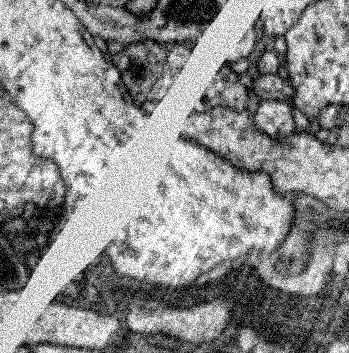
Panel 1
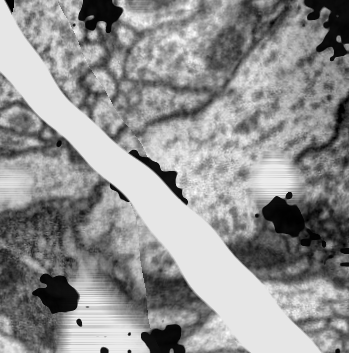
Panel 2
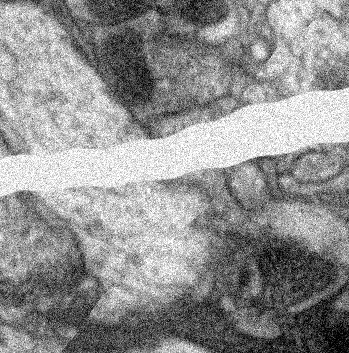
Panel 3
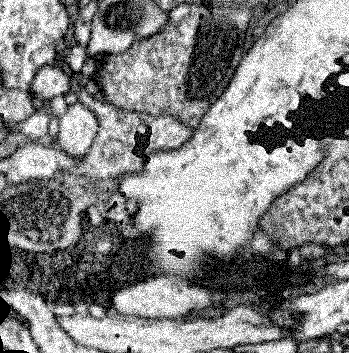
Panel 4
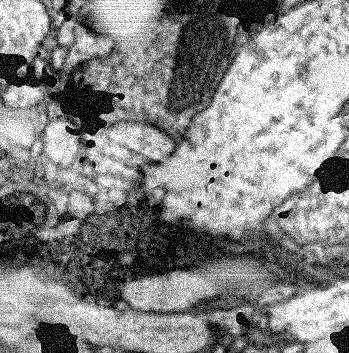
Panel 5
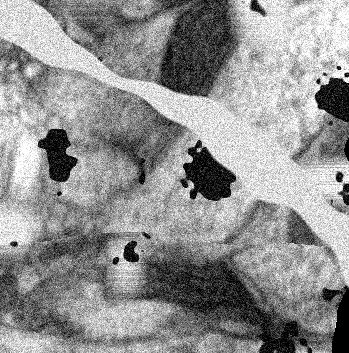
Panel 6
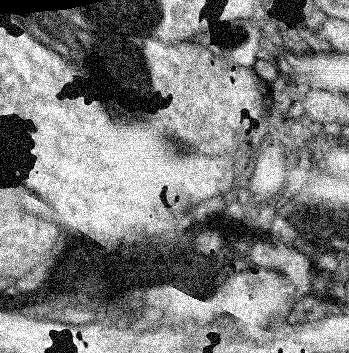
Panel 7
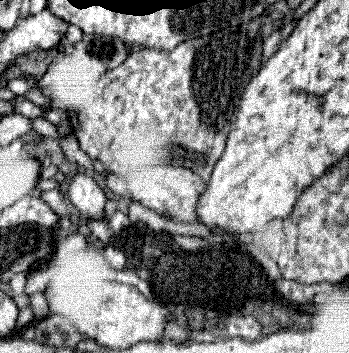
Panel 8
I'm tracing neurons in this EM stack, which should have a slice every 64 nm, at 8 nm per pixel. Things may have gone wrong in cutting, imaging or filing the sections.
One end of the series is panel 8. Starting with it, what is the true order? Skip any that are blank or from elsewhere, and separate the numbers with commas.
8, 7, 6, 5, 4, 3, 2, 1

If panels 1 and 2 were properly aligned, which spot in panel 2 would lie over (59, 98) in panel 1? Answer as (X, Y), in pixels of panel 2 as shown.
(304, 81)

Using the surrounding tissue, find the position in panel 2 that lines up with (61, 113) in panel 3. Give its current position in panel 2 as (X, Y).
(301, 80)

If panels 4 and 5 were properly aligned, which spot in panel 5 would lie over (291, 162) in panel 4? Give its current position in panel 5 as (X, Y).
(306, 156)

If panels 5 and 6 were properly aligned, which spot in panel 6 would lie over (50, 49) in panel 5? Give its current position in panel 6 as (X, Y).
(21, 64)

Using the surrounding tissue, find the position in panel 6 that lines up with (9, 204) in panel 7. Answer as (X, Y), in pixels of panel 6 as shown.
(242, 235)

